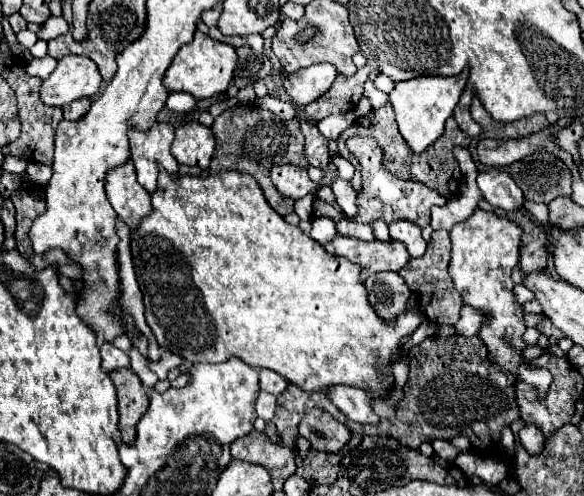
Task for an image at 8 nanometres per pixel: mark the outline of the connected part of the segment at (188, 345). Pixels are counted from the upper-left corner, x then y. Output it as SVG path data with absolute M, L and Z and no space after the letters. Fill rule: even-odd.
M165 170L159 174L159 184L155 194L151 196L153 204L153 214L143 218L141 226L137 232L133 232L131 240L131 250L133 250L133 264L139 280L139 288L143 292L143 302L145 302L145 318L149 328L153 330L157 344L181 358L185 358L191 364L201 364L201 362L225 362L231 356L241 358L245 364L255 366L255 368L269 368L277 374L281 374L287 382L299 386L305 392L325 392L327 388L335 384L345 384L345 386L355 386L361 390L371 392L375 398L385 396L391 386L393 386L393 376L391 376L391 366L401 358L401 340L403 336L413 334L423 318L417 312L403 312L395 322L385 322L375 314L375 308L369 304L369 294L365 288L365 282L361 280L361 270L359 264L327 254L319 242L315 242L311 236L301 232L299 226L291 226L283 220L283 216L275 214L271 206L267 204L259 184L245 174L239 172L219 172L217 176L207 176L207 178L197 178L197 176L181 176L173 180Z

